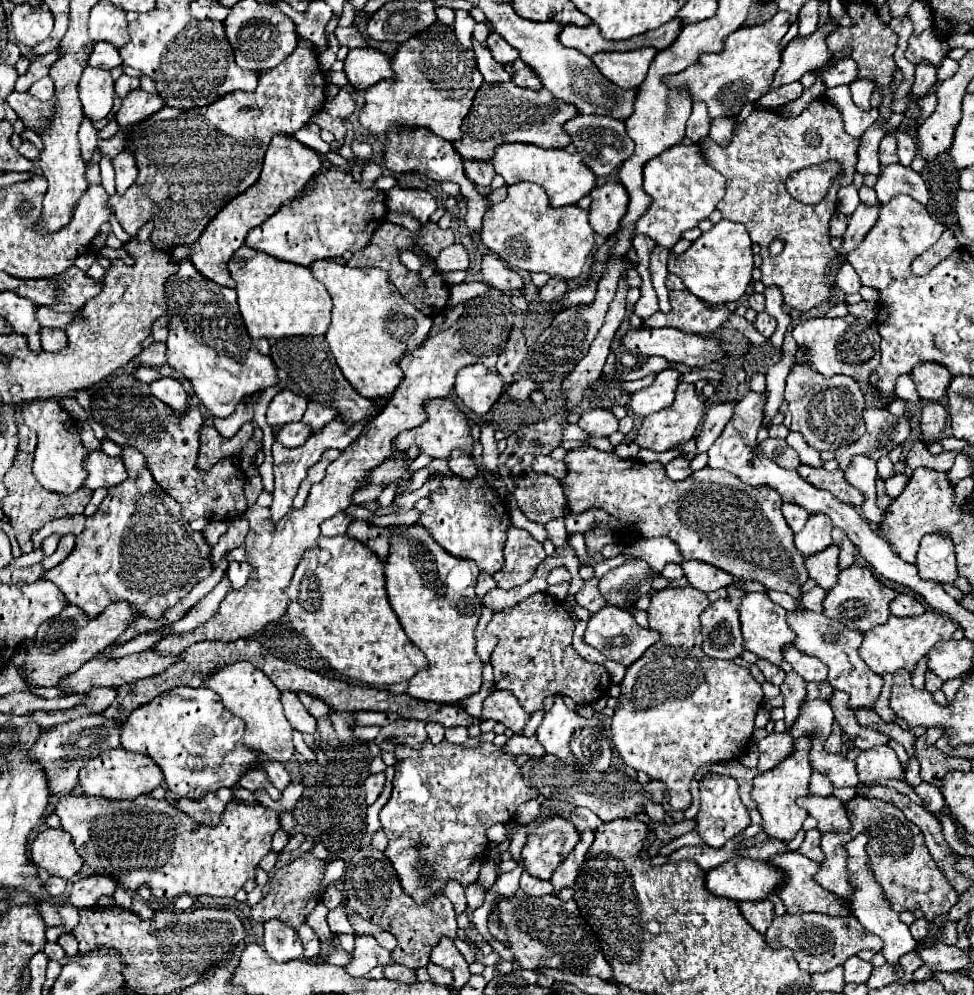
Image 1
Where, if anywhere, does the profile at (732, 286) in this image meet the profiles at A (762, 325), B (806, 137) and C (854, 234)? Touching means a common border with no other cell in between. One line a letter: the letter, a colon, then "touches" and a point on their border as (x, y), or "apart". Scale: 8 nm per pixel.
A: apart
B: touches (743, 225)
C: apart

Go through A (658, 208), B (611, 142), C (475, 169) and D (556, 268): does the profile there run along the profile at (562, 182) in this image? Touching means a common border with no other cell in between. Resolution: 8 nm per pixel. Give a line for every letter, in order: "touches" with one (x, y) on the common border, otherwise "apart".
A: apart
B: touches (592, 171)
C: touches (493, 166)
D: touches (544, 192)

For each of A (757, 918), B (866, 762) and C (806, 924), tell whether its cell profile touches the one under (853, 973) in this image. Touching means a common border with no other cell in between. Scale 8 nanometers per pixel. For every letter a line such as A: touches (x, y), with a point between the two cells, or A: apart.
A: apart
B: apart
C: touches (848, 959)

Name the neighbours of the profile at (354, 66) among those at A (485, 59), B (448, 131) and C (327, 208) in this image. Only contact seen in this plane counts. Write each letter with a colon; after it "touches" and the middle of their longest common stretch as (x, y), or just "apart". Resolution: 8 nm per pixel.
A: apart
B: touches (385, 78)
C: apart

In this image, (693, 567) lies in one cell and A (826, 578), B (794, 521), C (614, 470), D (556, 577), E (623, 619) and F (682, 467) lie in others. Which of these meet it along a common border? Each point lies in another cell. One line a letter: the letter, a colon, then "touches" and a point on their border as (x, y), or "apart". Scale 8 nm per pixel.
A: apart
B: apart
C: touches (712, 566)
D: apart
E: apart
F: apart

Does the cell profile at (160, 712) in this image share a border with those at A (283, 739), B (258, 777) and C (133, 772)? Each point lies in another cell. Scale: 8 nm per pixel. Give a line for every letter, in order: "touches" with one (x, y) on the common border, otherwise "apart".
A: touches (236, 716)
B: touches (245, 772)
C: touches (149, 757)

